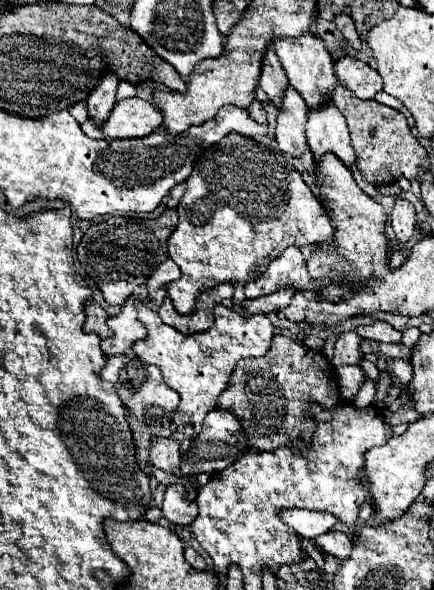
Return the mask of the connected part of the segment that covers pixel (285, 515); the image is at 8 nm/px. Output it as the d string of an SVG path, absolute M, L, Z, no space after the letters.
M280 509L278 517L284 525L294 529L298 535L314 539L322 533L326 533L338 519L330 513L318 513L308 509Z

